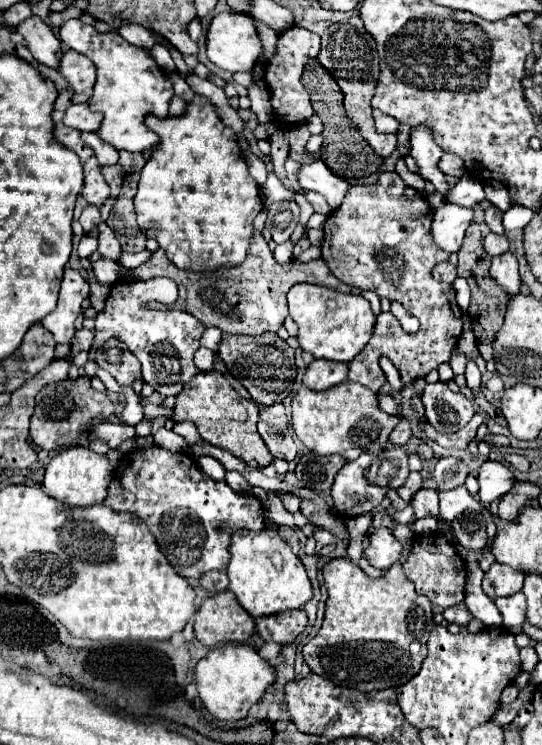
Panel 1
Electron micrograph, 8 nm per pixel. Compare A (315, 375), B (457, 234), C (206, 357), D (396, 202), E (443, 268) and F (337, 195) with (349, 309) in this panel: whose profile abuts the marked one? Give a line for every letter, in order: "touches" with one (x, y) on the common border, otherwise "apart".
A: touches (330, 360)
B: apart
C: apart
D: touches (364, 346)
E: apart
F: apart

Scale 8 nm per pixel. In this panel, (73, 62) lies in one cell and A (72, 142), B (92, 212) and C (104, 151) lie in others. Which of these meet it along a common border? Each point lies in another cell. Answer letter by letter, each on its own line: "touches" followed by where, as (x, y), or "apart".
A: apart
B: apart
C: apart

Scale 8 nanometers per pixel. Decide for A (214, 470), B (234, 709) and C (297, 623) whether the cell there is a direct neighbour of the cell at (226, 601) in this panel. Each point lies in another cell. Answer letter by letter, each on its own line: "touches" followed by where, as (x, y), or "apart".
A: apart
B: touches (220, 644)
C: touches (255, 625)

